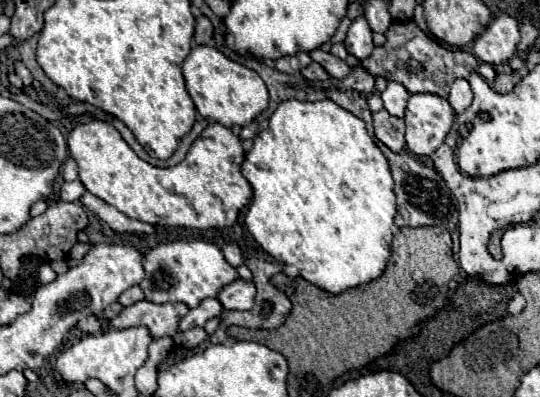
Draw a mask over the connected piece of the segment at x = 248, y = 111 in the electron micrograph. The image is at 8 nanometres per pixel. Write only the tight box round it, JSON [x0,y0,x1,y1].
[182,46,270,128]

